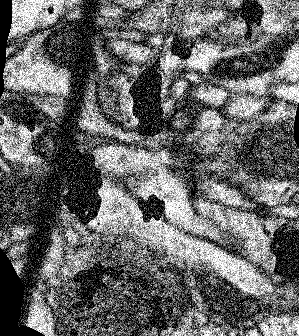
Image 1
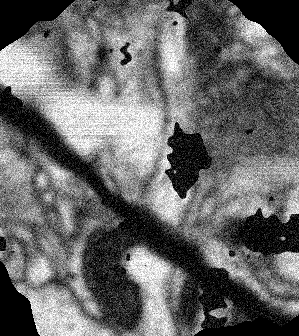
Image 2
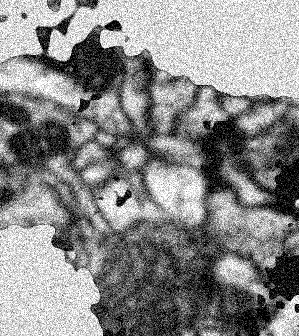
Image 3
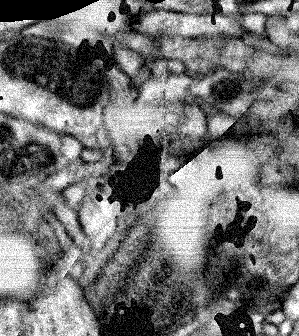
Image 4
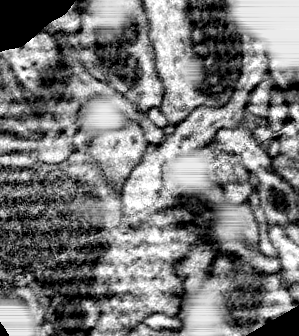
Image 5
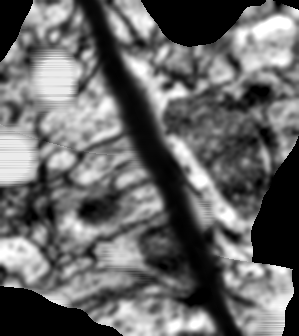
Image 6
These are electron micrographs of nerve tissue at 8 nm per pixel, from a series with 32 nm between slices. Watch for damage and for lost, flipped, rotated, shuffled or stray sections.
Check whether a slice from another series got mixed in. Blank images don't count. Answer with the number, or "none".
6

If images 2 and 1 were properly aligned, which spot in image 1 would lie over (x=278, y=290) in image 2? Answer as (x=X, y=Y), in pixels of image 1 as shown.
(x=14, y=249)

